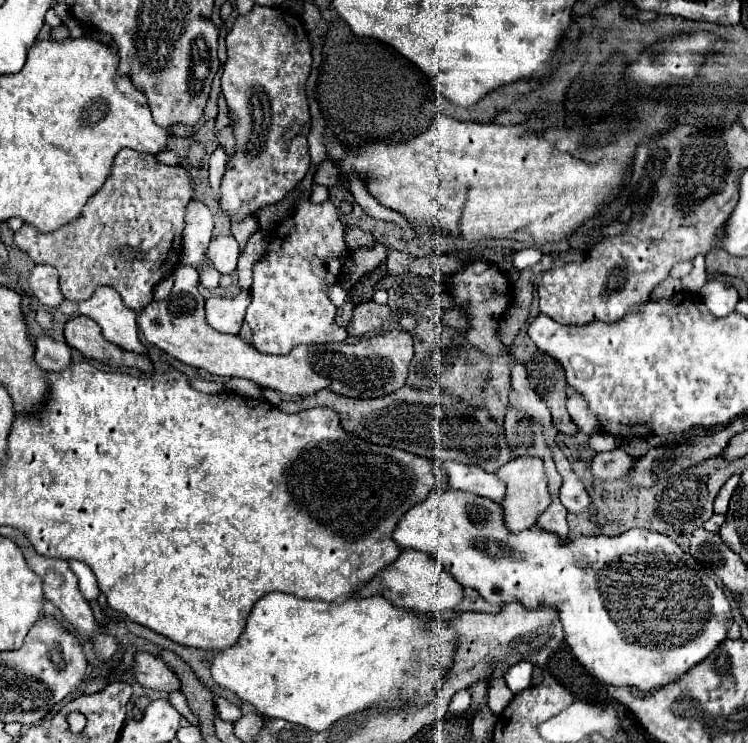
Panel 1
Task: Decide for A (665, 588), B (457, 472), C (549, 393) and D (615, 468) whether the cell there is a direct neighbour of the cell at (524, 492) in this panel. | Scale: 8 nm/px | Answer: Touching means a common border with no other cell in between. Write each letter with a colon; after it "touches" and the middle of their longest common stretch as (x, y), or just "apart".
A: touches (506, 523)
B: touches (504, 484)
C: apart
D: apart

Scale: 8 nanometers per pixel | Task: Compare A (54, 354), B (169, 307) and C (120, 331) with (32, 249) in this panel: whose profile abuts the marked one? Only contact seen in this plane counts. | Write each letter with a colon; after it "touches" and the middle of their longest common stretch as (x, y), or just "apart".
A: apart
B: touches (144, 307)
C: touches (116, 292)

